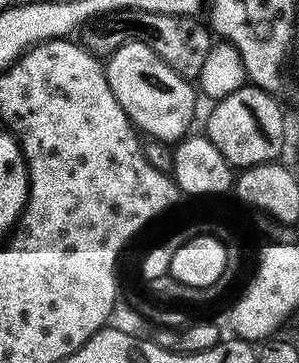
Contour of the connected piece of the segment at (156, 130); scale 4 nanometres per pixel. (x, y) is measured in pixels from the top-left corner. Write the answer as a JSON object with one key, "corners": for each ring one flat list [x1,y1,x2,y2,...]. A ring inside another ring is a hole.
{"corners":[[145,41,121,43,104,60,107,85,115,93,115,101,123,105,123,113,142,136,150,135,161,143,176,144,190,134,193,114,197,111,198,92]]}

